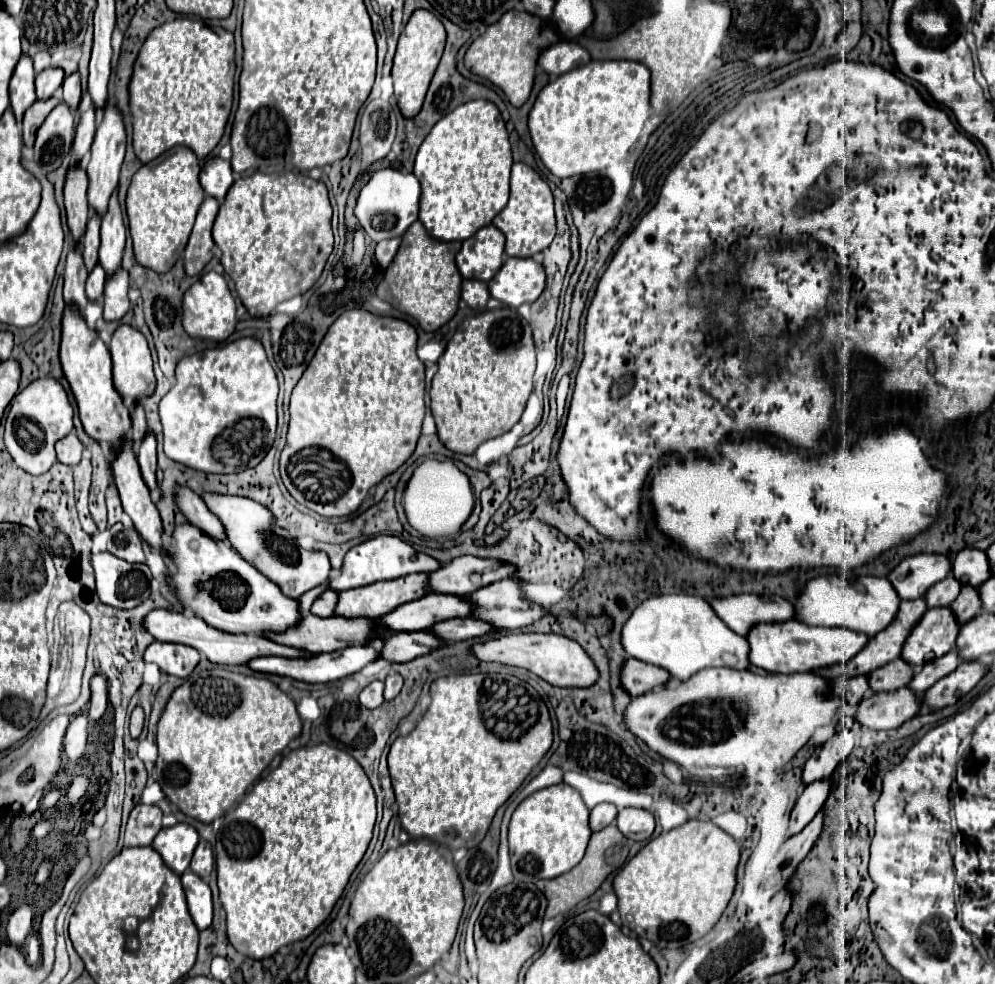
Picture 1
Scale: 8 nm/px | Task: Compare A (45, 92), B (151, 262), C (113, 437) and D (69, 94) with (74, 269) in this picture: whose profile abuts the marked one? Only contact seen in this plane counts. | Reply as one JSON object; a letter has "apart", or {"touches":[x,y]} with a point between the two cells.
{"A":"apart","B":"apart","C":{"touches":[76,305]},"D":"apart"}

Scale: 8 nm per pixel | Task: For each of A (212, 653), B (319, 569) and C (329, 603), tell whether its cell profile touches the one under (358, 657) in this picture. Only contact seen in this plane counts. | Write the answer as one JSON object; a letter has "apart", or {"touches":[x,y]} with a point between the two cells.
{"A":{"touches":[277,655]},"B":"apart","C":"apart"}

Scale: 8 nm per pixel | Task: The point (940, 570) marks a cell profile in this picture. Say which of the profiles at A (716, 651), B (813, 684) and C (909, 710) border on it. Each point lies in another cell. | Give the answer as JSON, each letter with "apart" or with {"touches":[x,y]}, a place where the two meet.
{"A":"apart","B":"apart","C":"apart"}

